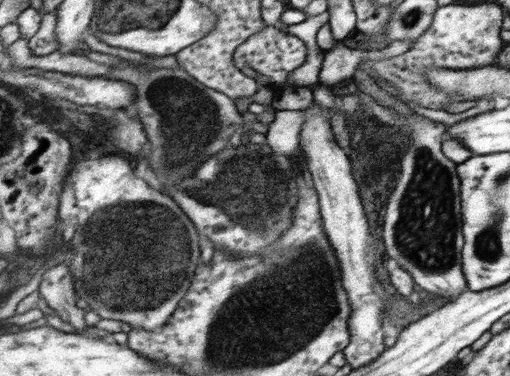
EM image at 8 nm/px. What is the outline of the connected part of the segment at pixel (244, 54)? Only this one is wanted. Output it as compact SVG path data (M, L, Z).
M268 26L268 29L252 35L246 43L243 43L237 49L235 61L236 66L248 65L263 76L268 76L274 89L279 91L288 88L288 86L294 86L288 83L288 78L290 78L293 70L306 62L307 55L308 48L306 44L296 35Z

